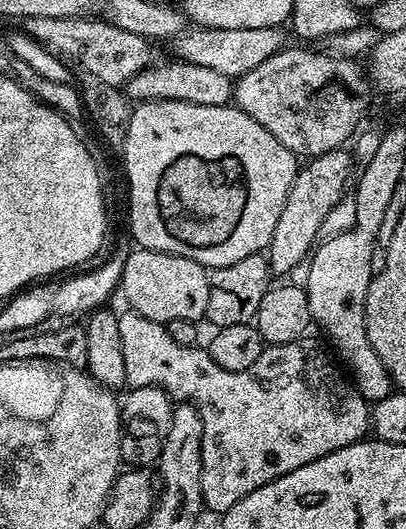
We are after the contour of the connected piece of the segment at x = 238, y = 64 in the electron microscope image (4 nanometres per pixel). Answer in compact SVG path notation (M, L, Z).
M191 26L174 36L171 40L173 45L172 55L183 62L191 62L195 66L207 66L210 70L216 70L218 74L230 78L236 78L247 74L247 70L255 70L255 66L267 62L276 52L286 47L284 31L281 28L264 28L263 30L219 30L218 28L198 28Z

